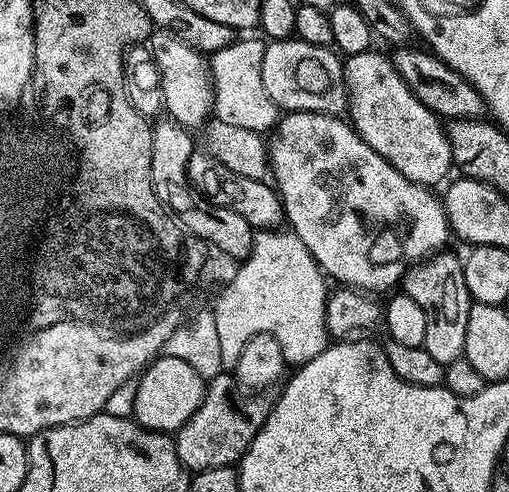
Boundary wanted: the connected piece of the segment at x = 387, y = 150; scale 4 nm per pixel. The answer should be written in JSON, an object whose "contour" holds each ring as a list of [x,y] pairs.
{"contour":[[[375,50],[346,55],[343,60],[343,88],[344,91],[345,88],[349,91],[347,116],[352,128],[361,135],[363,142],[367,142],[367,146],[371,146],[371,150],[375,150],[375,154],[391,162],[391,166],[395,166],[399,174],[403,174],[416,184],[434,186],[433,184],[439,183],[448,174],[449,168],[454,167],[449,137],[443,124],[440,124],[442,121],[438,113],[432,107],[429,109],[417,97],[420,95],[409,87],[405,77],[397,71],[396,63],[390,57],[388,60],[383,53]]]}

